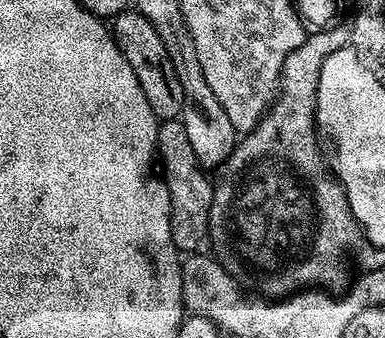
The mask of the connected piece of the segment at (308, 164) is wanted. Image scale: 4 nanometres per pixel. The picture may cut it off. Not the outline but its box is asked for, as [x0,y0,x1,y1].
[207,26,361,298]

